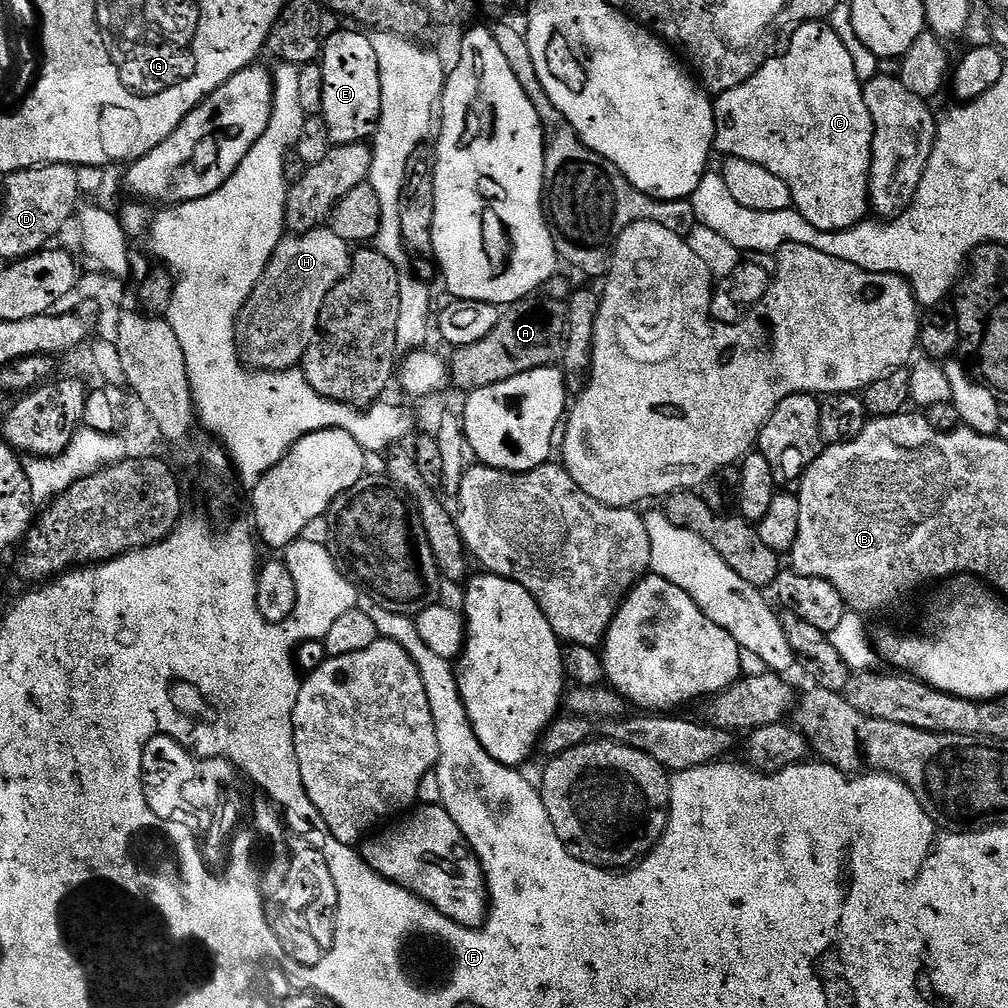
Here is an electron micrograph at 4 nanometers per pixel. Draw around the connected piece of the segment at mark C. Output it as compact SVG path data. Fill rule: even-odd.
M809 20L795 25L796 33L790 41L790 51L785 56L776 56L774 63L763 64L757 67L756 73L742 82L742 86L734 86L734 90L726 90L715 97L716 110L716 143L715 151L725 152L728 158L742 158L746 162L754 162L754 166L762 166L770 170L790 186L792 195L792 208L800 212L810 226L814 226L819 232L822 230L846 230L853 228L855 224L865 219L870 212L868 199L868 179L870 178L870 162L872 161L872 143L874 142L874 122L870 118L870 110L866 110L866 98L864 97L864 84L854 74L854 58L850 58L850 50L846 50L843 36L834 34L831 23L819 20Z

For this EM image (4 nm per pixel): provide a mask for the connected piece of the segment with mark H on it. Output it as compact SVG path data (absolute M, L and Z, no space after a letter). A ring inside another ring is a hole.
M327 226L285 235L274 250L262 278L256 283L256 289L248 295L248 301L240 307L236 316L236 349L240 363L257 372L285 372L287 368L297 367L319 329L324 299L332 287L348 273L351 264L350 245Z

